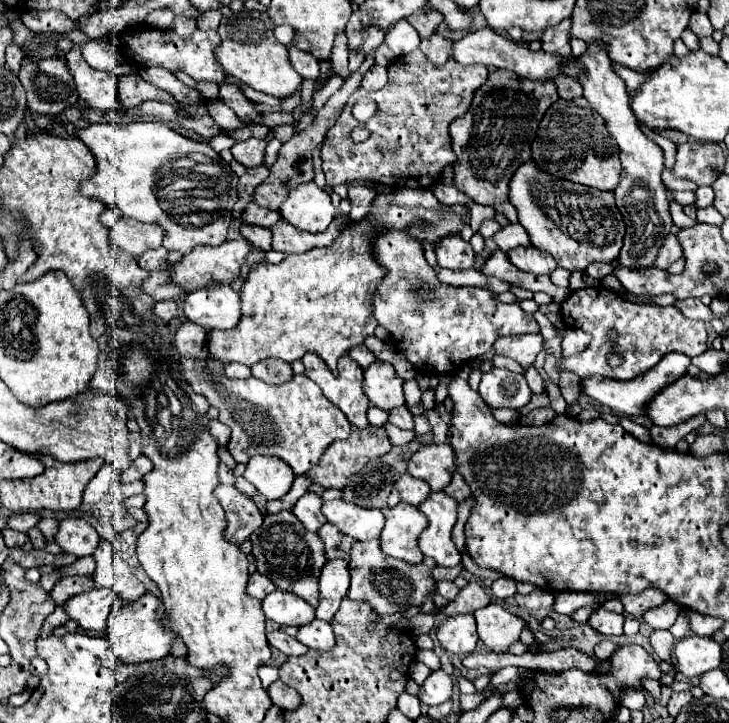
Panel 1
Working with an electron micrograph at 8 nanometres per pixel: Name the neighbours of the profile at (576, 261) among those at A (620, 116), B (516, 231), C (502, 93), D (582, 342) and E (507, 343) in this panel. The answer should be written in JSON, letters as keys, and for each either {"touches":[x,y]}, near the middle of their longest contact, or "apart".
{"A":{"touches":[624,224]},"B":{"touches":[526,232]},"C":{"touches":[508,191]},"D":"apart","E":"apart"}

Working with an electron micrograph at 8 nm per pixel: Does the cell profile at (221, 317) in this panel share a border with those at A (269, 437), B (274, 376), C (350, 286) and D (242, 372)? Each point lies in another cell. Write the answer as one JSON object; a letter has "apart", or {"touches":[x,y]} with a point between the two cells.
{"A":{"touches":[198,324]},"B":"apart","C":{"touches":[237,322]},"D":"apart"}

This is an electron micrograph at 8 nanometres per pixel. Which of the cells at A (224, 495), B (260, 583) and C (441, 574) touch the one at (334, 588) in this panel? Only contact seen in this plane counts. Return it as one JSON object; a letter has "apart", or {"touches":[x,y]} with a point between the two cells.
{"A":"apart","B":"apart","C":"apart"}

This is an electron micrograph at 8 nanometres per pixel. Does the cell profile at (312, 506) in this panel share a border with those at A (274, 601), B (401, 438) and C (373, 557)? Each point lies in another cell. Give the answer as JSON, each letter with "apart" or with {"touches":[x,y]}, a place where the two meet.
{"A":"apart","B":"apart","C":"apart"}

